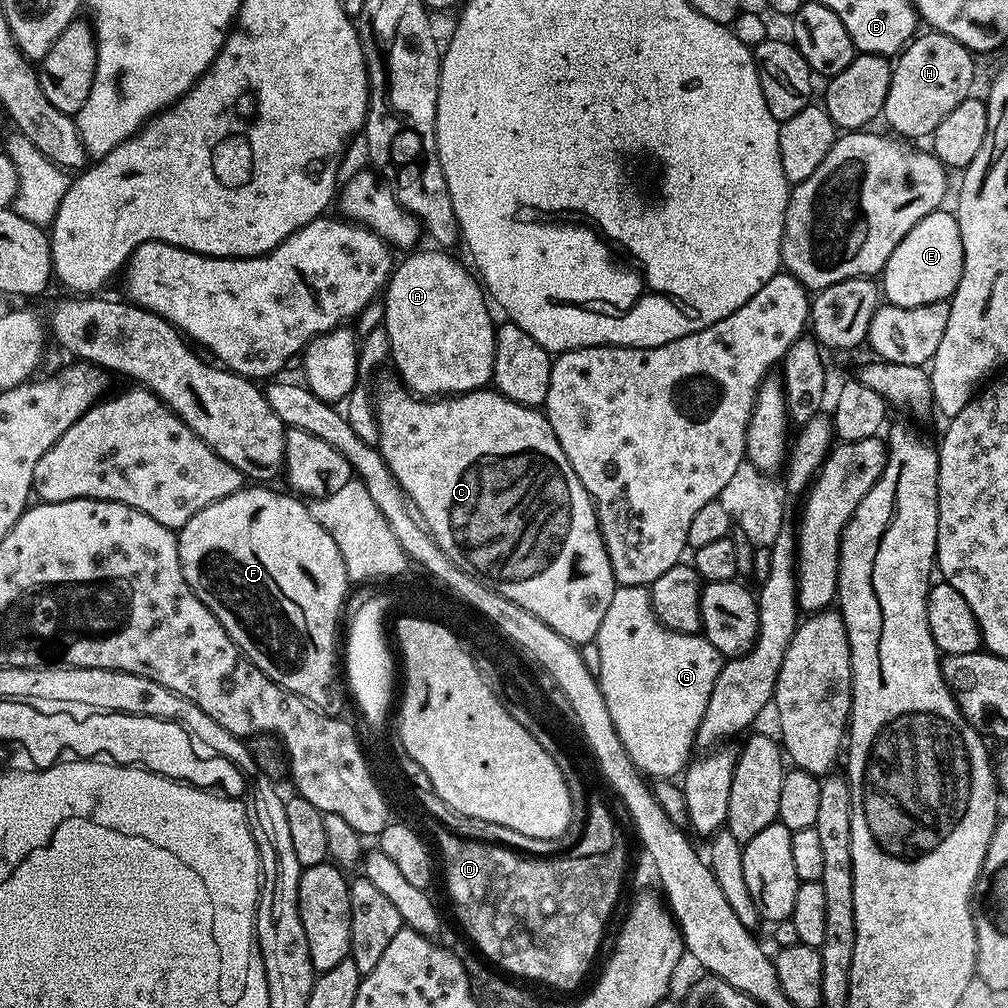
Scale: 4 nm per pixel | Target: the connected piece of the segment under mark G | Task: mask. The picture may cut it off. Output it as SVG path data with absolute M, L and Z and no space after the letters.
M617 586L614 598L610 598L610 607L606 609L606 618L602 618L602 626L598 626L596 659L601 664L599 674L600 689L606 698L606 706L610 709L610 718L614 718L614 730L618 730L618 738L622 738L622 746L636 763L636 767L648 778L676 778L683 773L690 763L696 743L696 731L702 722L702 714L706 714L706 702L710 702L710 690L714 690L714 678L718 678L722 657L713 644L702 634L691 632L675 632L664 625L654 614L652 603L648 597L648 588L638 586Z

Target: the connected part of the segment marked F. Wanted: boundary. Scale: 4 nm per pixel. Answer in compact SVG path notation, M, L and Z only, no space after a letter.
M245 486L234 494L216 500L210 506L198 510L198 514L194 514L194 518L190 518L190 522L186 522L186 526L178 529L176 538L178 558L182 562L182 574L190 586L190 590L194 594L198 594L198 598L212 611L214 618L218 618L218 622L222 622L226 634L236 643L243 659L258 666L258 670L262 670L262 674L269 676L275 684L282 686L287 692L301 696L313 708L326 713L327 716L340 716L343 713L344 696L346 700L346 688L341 677L336 677L336 623L340 620L340 611L344 608L344 599L347 598L348 587L350 587L350 581L346 574L346 562L342 562L342 554L338 554L338 546L334 546L334 538L330 538L330 534L326 534L326 530L312 516L309 505L303 499L297 498L287 491L284 492L275 492L272 486Z

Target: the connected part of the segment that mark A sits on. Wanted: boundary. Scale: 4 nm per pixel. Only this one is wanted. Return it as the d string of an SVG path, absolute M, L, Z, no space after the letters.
M420 251L405 255L408 257L393 267L382 293L382 325L389 335L391 363L396 363L403 387L421 398L483 389L492 379L497 329L488 313L485 289L448 253L451 251Z

